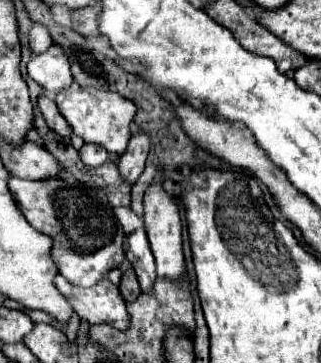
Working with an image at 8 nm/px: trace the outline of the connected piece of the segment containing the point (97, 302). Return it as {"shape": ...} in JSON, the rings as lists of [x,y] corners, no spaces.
{"shape":[[[56,275],[54,283],[60,293],[68,297],[74,311],[90,325],[106,323],[120,331],[128,329],[130,315],[126,311],[126,301],[122,299],[120,289],[112,285],[108,277],[104,277],[94,287],[76,287],[68,283],[62,275]]]}

